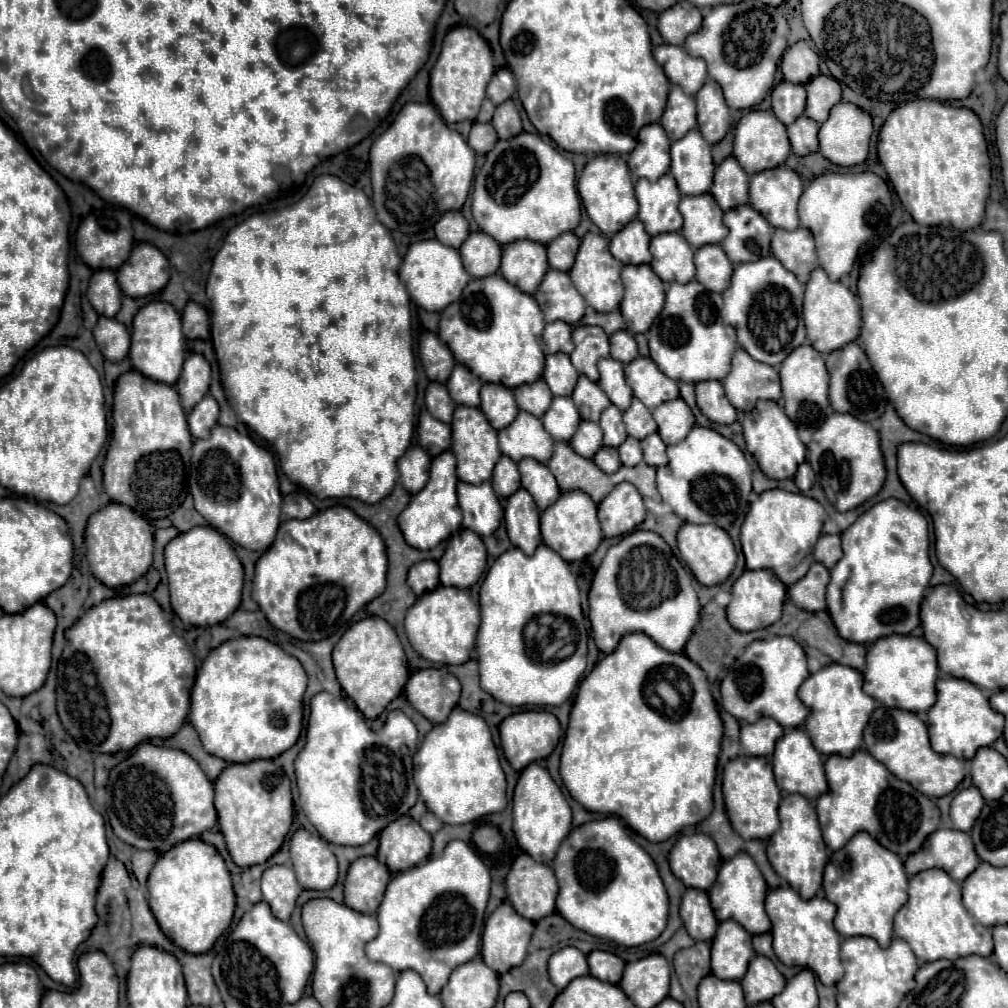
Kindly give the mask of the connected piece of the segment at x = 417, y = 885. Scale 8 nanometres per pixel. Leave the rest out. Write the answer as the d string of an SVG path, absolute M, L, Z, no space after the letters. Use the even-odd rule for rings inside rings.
M449 841L441 857L429 857L391 877L377 909L379 933L365 947L367 957L387 963L393 971L417 971L427 991L437 995L451 971L479 951L489 887L491 875L477 851L465 841ZM421 947L431 955L421 955Z

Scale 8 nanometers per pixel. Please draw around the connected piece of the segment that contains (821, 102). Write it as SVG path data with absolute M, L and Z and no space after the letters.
M817 75L811 83L805 85L807 89L807 105L805 115L817 123L827 119L829 109L841 101L841 85L837 79L827 75Z

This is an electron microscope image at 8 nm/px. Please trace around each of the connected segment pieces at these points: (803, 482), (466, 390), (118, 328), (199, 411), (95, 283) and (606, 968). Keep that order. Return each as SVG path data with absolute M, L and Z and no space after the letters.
M805 461L803 465L799 465L799 471L795 475L795 485L805 493L809 491L809 487L813 485L813 479L815 479L815 473L811 471L811 465Z
M455 365L453 371L451 371L451 377L447 379L445 385L447 385L449 395L453 397L455 403L479 407L479 389L481 389L483 383L467 367Z
M99 317L93 335L105 359L121 361L129 353L129 331L117 319Z
M205 395L203 401L199 401L193 411L187 415L189 421L189 431L195 439L205 439L209 435L209 431L217 425L217 417L219 417L219 405L211 395Z
M99 269L91 275L87 299L95 307L99 315L115 317L115 313L121 307L121 291L115 279L115 271L111 269Z
M591 951L587 955L587 963L589 963L591 975L605 983L619 983L625 967L625 961L621 957L607 951Z

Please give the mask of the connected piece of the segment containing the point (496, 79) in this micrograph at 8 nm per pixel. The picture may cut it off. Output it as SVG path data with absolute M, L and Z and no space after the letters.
M499 67L493 75L493 79L487 85L487 97L499 105L503 101L507 101L515 91L515 79L513 73L507 67Z

